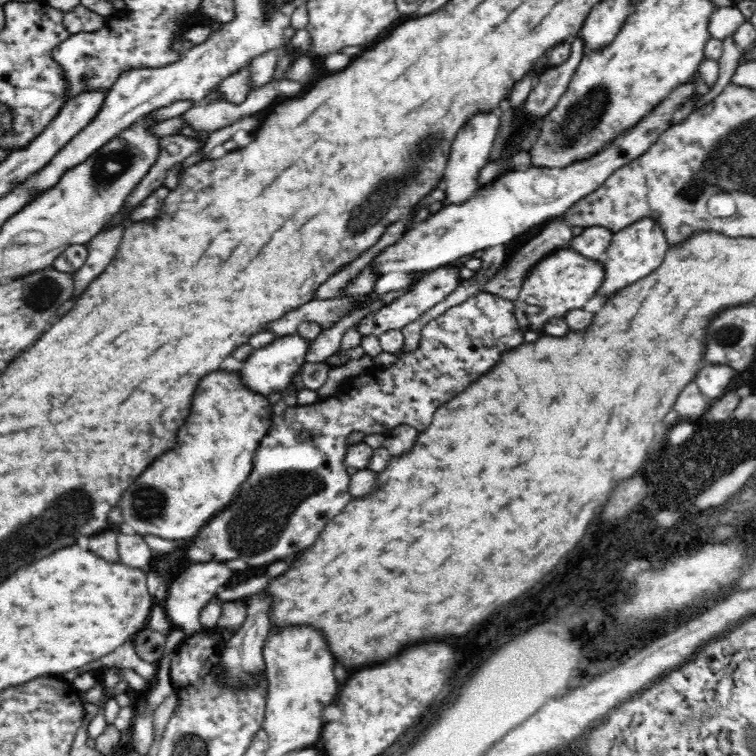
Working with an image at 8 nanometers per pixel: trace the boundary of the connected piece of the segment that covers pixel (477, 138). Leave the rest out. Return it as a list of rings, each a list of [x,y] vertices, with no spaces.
[[[486,111],[485,113],[476,113],[473,117],[470,117],[470,120],[457,132],[457,137],[451,144],[444,177],[441,179],[446,184],[445,194],[447,194],[442,206],[462,204],[480,188],[480,170],[489,163],[488,156],[490,156],[494,138],[498,134],[498,126],[500,126],[498,111]]]

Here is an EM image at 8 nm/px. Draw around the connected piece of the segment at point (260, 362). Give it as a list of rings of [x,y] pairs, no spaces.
[[[298,333],[274,339],[264,348],[253,350],[252,354],[244,360],[242,369],[237,371],[240,372],[238,377],[242,377],[244,385],[254,391],[254,393],[260,393],[265,397],[268,394],[272,394],[272,392],[281,393],[290,386],[292,378],[298,372],[301,372],[304,364],[304,355],[308,352],[310,344],[312,344],[311,340],[304,339]]]

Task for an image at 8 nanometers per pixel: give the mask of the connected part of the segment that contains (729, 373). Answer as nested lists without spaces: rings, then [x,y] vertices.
[[[704,364],[696,376],[696,384],[706,399],[713,401],[736,386],[736,372],[730,365]]]

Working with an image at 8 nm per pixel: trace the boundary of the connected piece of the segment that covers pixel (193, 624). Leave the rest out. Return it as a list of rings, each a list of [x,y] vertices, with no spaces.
[[[210,561],[189,566],[167,591],[166,617],[171,624],[182,629],[186,636],[202,631],[204,627],[199,619],[200,611],[222,589],[222,586],[233,578],[235,572],[226,565],[226,561]]]

